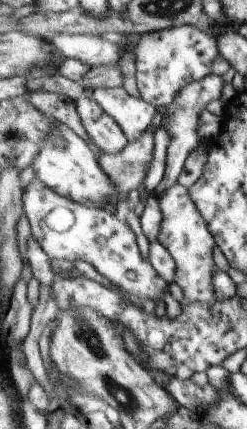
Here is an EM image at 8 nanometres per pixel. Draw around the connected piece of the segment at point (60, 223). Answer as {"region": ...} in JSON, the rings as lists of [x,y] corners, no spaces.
{"region":[[[34,177],[25,187],[23,201],[24,213],[30,222],[32,236],[48,256],[86,261],[136,302],[140,297],[151,298],[157,304],[157,309],[162,310],[161,296],[164,296],[164,292],[168,292],[170,283],[158,274],[150,260],[146,262],[142,258],[140,246],[136,242],[136,234],[125,221],[116,218],[112,209],[85,205],[66,198],[38,177]]]}

